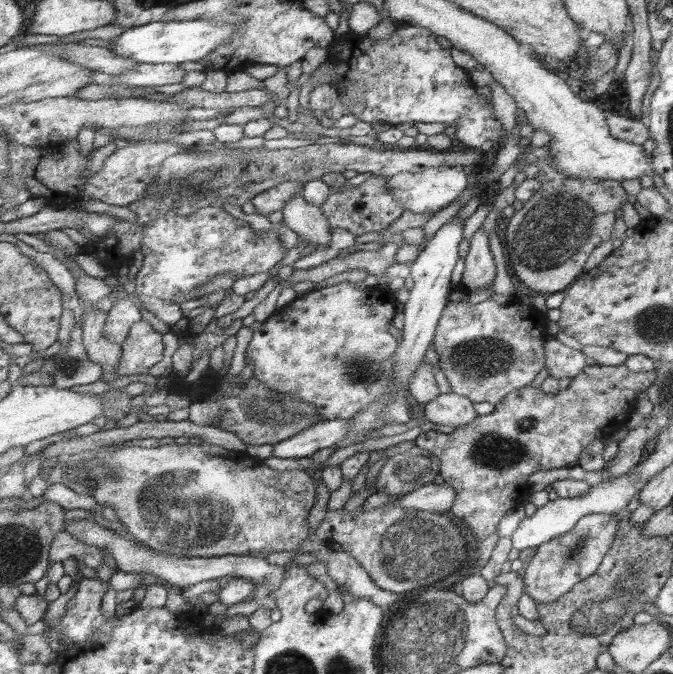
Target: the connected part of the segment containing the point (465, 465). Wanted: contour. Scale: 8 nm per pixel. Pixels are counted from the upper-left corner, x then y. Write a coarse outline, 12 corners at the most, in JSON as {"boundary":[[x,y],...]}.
{"boundary":[[586,365],[450,434],[422,431],[484,541],[533,472],[578,465],[625,426],[656,371]]}

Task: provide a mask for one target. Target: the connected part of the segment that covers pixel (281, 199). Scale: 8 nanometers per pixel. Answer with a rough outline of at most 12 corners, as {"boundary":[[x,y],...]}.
{"boundary":[[284,181],[251,198],[258,214],[282,210],[306,182]]}

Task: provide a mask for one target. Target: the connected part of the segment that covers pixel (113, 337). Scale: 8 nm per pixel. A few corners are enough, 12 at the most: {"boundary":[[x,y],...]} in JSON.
{"boundary":[[127,298],[116,300],[102,336],[124,344],[131,326],[143,318]]}

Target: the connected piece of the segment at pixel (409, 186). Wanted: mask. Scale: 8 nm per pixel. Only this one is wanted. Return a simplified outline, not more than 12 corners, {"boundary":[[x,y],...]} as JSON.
{"boundary":[[449,166],[386,178],[400,204],[418,214],[456,201],[465,169]]}

